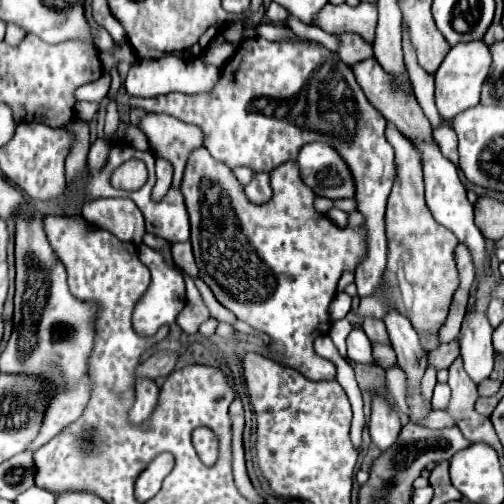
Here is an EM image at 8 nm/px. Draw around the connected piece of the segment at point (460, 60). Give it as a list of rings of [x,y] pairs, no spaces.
[[[478,39],[472,43],[458,43],[454,45],[448,55],[444,57],[440,69],[436,71],[436,107],[442,119],[454,119],[460,111],[466,111],[480,103],[480,91],[488,77],[488,69],[492,63],[492,55],[488,45]]]

